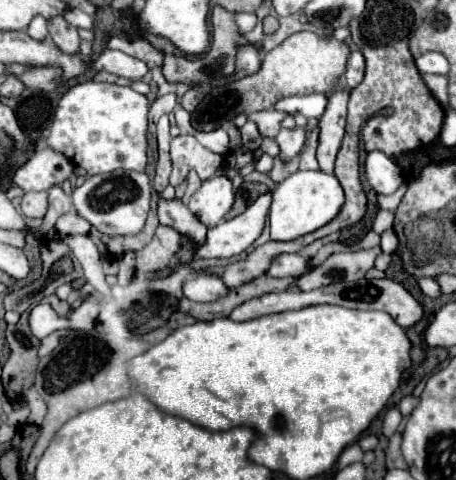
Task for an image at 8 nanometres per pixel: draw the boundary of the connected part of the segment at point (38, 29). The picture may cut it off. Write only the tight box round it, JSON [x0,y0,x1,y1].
[27,17,49,41]

